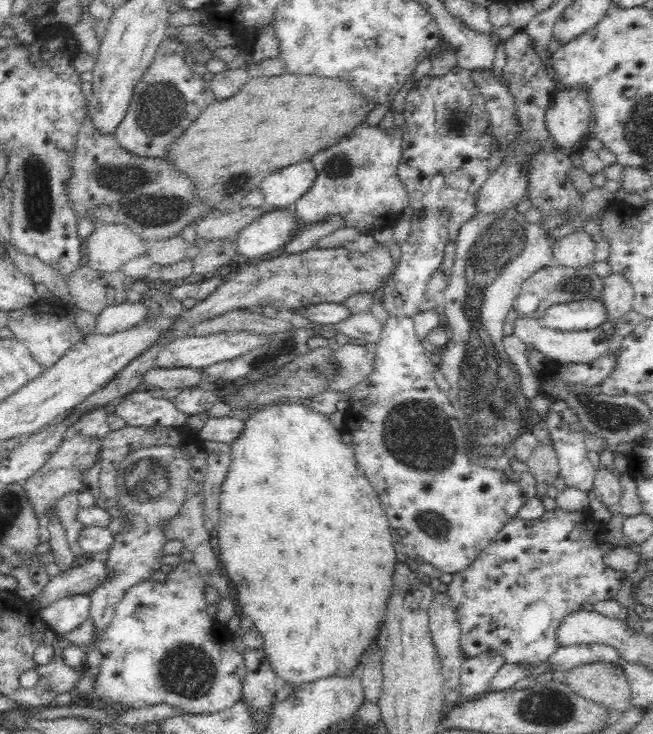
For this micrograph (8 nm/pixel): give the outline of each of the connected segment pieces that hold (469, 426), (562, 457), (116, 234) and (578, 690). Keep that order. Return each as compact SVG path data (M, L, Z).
M512 208L496 214L475 214L462 224L455 240L456 255L449 284L442 291L451 341L441 354L439 366L450 383L451 389L447 396L458 415L460 428L467 441L466 455L472 463L484 468L510 471L509 462L515 456L514 441L510 440L529 430L522 416L522 412L528 412L526 404L529 399L524 398L516 365L504 351L502 325L507 312L516 305L523 282L537 270L554 263L552 250L557 241L546 235L547 231L539 227L538 223L526 221L524 214Z
M548 412L543 418L547 424L549 437L557 454L557 461L560 467L559 476L564 479L567 486L574 486L588 493L593 488L595 469L588 457L586 457L587 450L584 446L584 432L572 431L570 424L562 419L561 413Z
M125 224L97 225L91 233L84 244L84 264L102 274L119 270L126 261L144 256L150 247L150 243L142 241Z
M594 662L570 669L565 683L576 694L602 705L614 715L631 707L629 682L619 662Z

